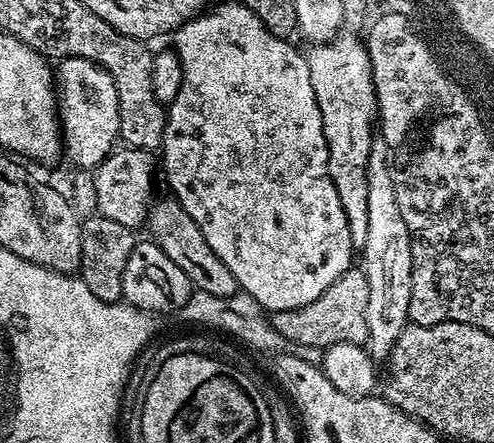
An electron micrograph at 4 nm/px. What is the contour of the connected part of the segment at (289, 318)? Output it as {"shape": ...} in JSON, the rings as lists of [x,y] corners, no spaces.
{"shape":[[[362,268],[346,269],[325,291],[325,295],[317,295],[313,303],[305,303],[305,307],[297,307],[289,311],[281,311],[270,318],[270,323],[284,342],[291,341],[303,349],[324,350],[328,345],[337,343],[353,343],[363,345],[367,341],[367,320],[365,311],[369,307],[369,279],[364,275]]]}

